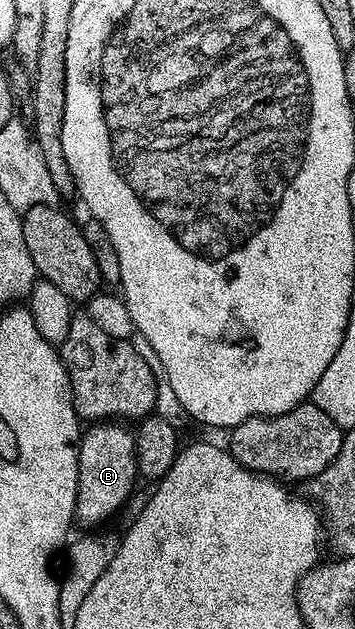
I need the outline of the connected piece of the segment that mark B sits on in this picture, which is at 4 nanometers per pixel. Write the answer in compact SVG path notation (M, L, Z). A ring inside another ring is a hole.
M98 422L81 433L78 441L78 489L76 490L75 521L80 525L94 530L97 524L110 520L125 504L126 499L134 492L134 480L139 479L138 459L134 449L134 432L126 429L122 422Z

